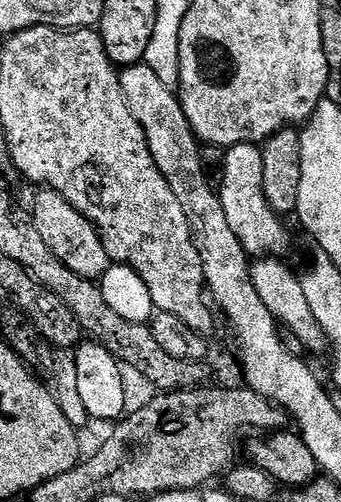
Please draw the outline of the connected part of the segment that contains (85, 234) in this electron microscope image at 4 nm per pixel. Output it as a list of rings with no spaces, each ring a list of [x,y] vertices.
[[[40,189],[37,192],[36,200],[30,206],[32,224],[38,229],[42,241],[50,245],[50,253],[54,253],[54,257],[58,257],[66,269],[84,279],[100,280],[108,272],[110,260],[95,225],[85,215],[78,213],[78,209],[74,209],[74,205],[70,205],[70,201],[66,201],[66,197],[57,191]]]

